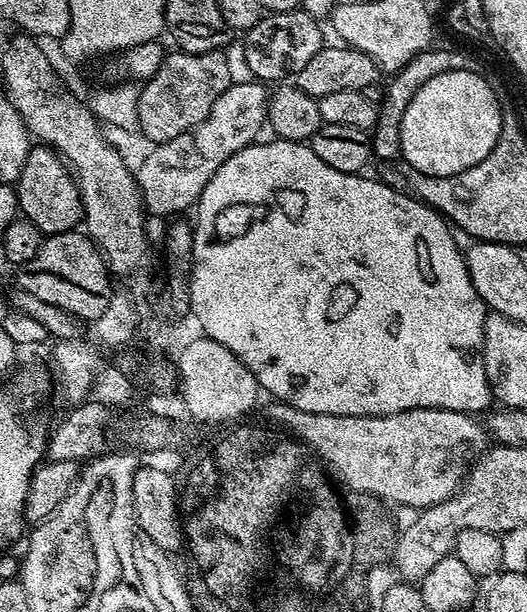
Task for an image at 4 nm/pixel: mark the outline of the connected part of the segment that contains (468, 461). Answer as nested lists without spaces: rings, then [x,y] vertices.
[[[271,403],[267,413],[276,421],[276,426],[282,427],[288,434],[294,435],[332,474],[336,473],[345,484],[351,488],[352,494],[368,493],[374,497],[382,499],[384,502],[392,503],[396,501],[399,505],[408,505],[414,511],[422,511],[431,505],[441,503],[445,499],[449,499],[454,493],[459,492],[470,468],[474,465],[480,455],[487,452],[489,448],[489,433],[481,424],[478,416],[470,413],[462,413],[461,411],[449,411],[448,409],[410,409],[409,411],[401,411],[400,413],[390,413],[384,417],[354,417],[353,415],[321,415],[313,411],[301,411],[292,405],[282,403]]]

